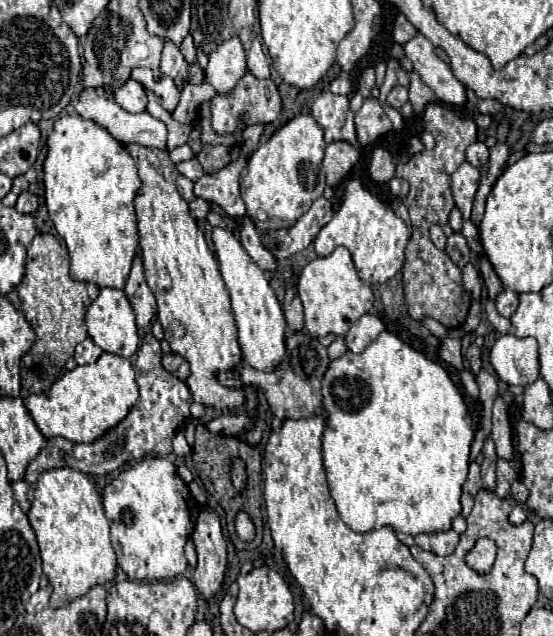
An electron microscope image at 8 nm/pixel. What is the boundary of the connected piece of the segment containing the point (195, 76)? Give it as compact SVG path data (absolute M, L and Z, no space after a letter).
M198 63L188 64L188 83L199 85L204 79L205 73Z

